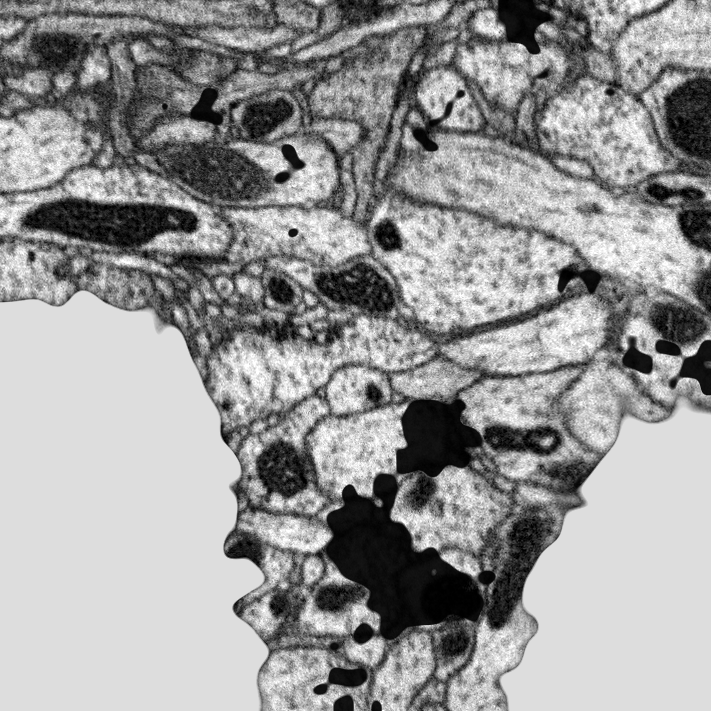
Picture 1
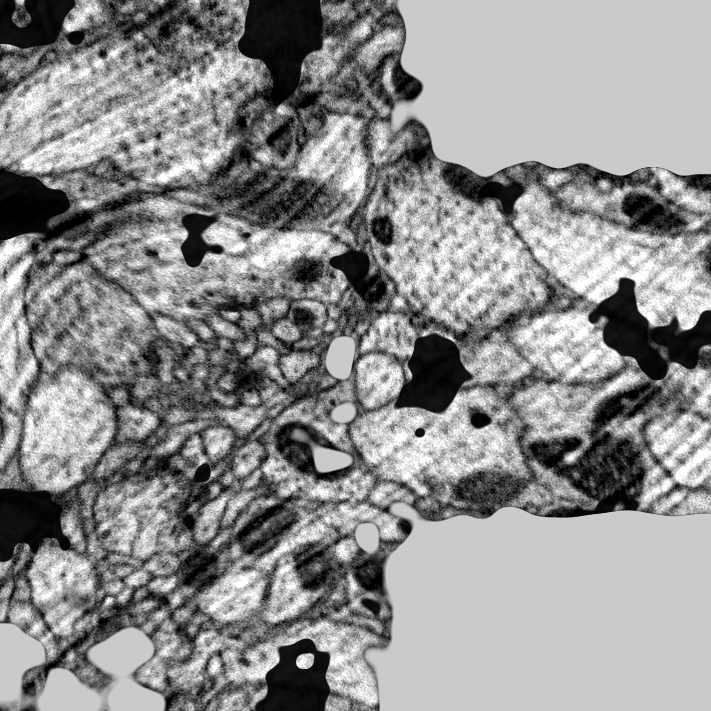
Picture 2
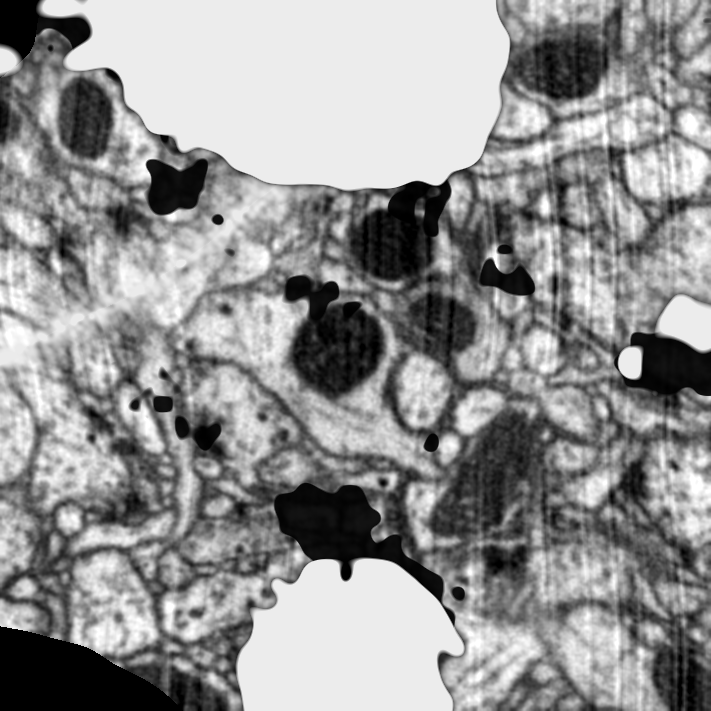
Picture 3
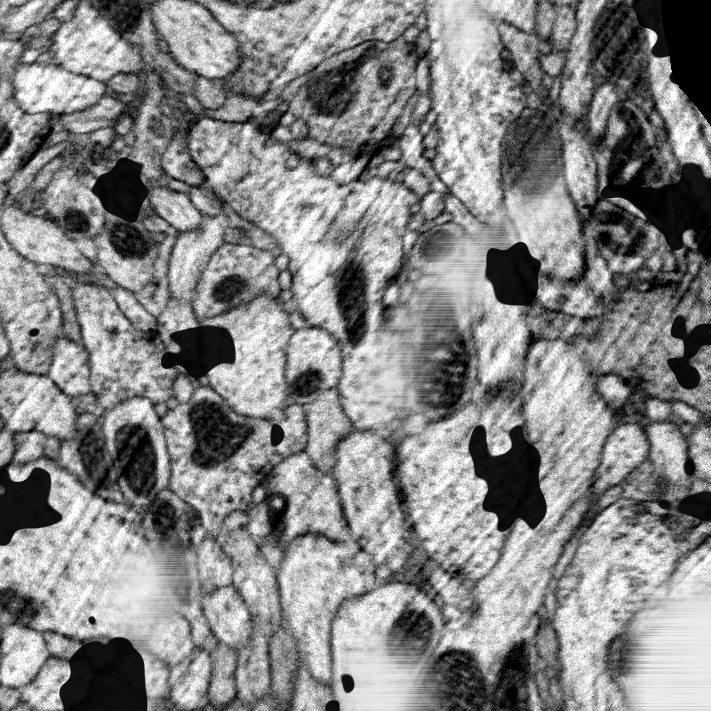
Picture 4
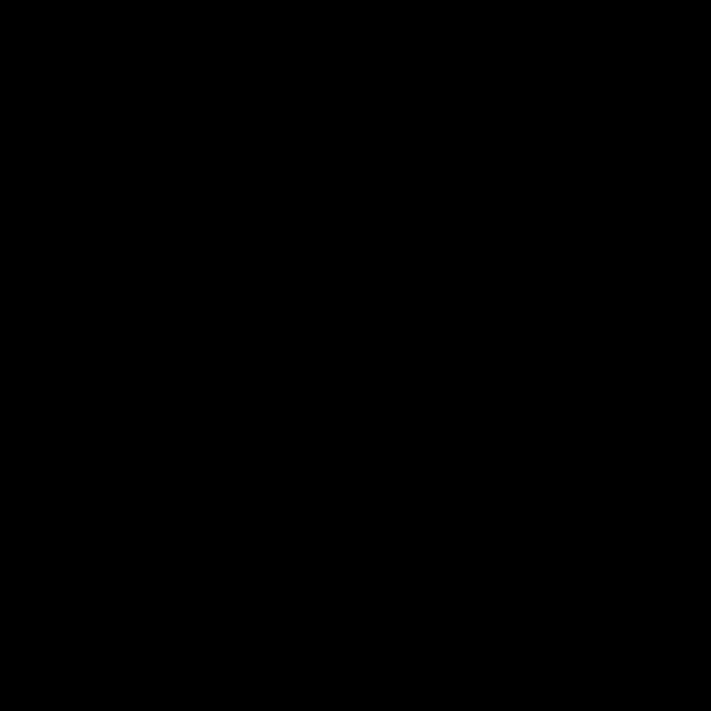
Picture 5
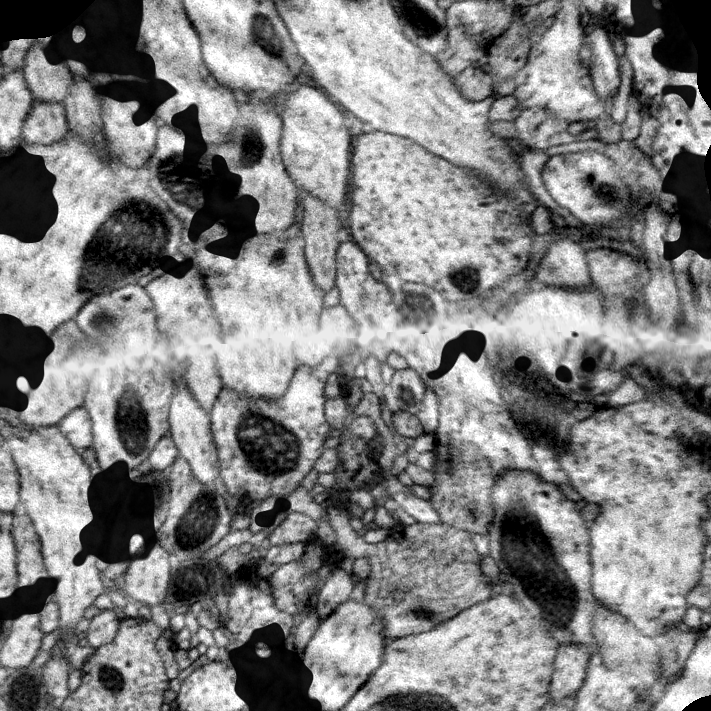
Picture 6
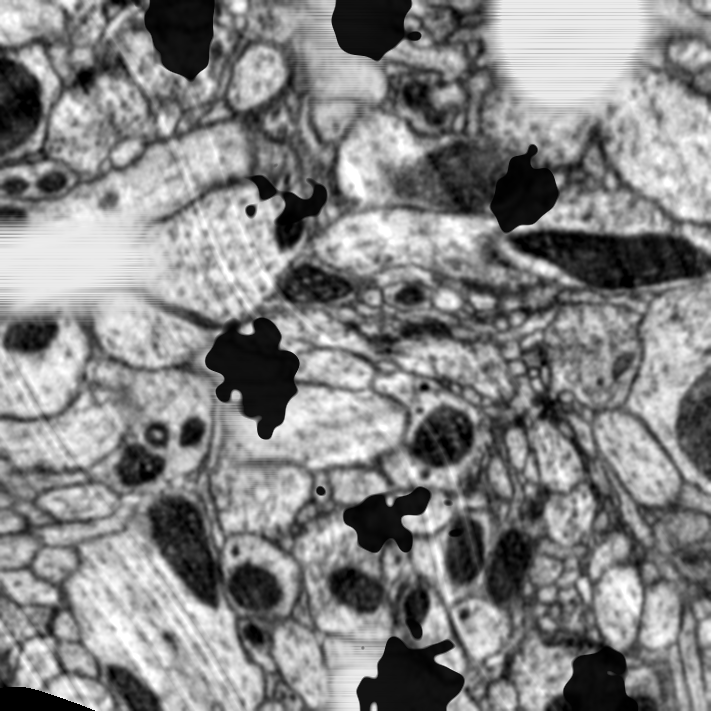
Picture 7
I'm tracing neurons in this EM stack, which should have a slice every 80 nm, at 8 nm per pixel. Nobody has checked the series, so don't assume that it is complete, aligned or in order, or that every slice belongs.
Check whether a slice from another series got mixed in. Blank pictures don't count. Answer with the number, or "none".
3

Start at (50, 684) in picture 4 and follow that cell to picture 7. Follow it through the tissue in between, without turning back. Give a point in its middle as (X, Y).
(36, 663)

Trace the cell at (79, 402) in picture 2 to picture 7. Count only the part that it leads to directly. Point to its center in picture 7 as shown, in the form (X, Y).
(623, 444)

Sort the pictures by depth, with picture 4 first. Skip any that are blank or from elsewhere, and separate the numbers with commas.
4, 1, 7, 6, 2

